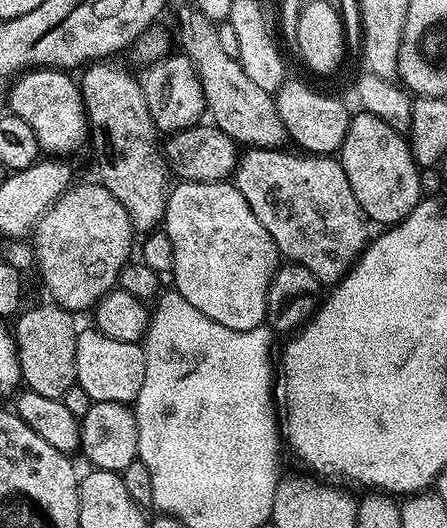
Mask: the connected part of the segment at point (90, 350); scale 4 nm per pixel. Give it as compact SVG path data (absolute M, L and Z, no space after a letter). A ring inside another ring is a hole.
M87 326L77 338L77 378L75 383L89 394L92 402L117 402L130 405L141 394L145 382L145 354L142 343L117 342L117 338L105 338Z

